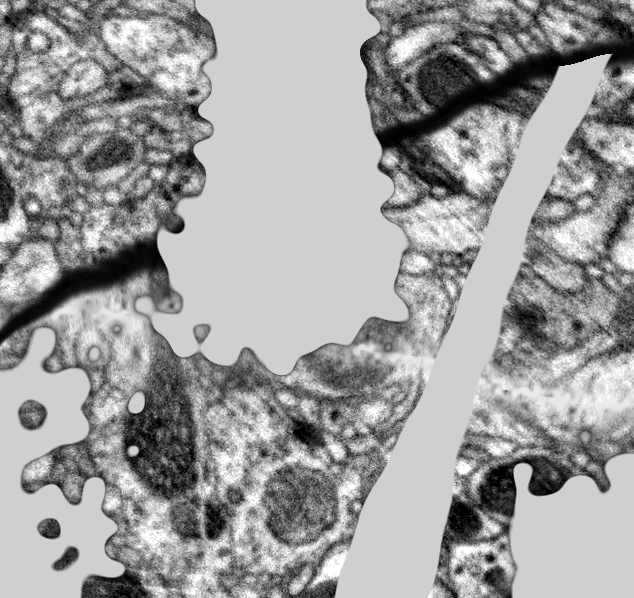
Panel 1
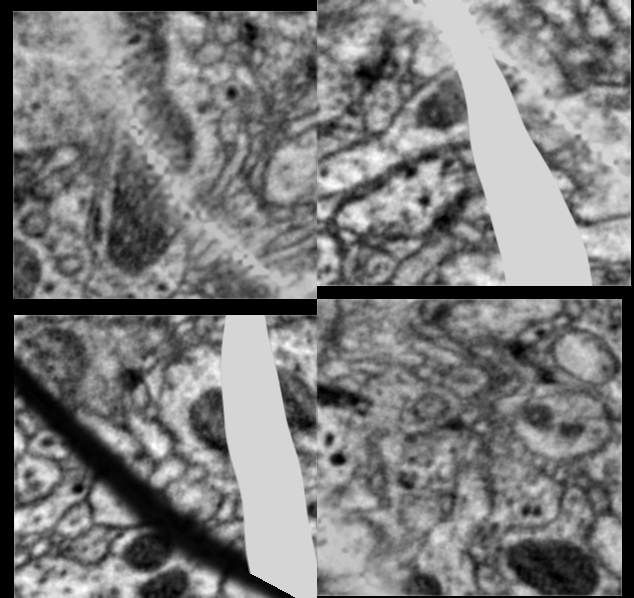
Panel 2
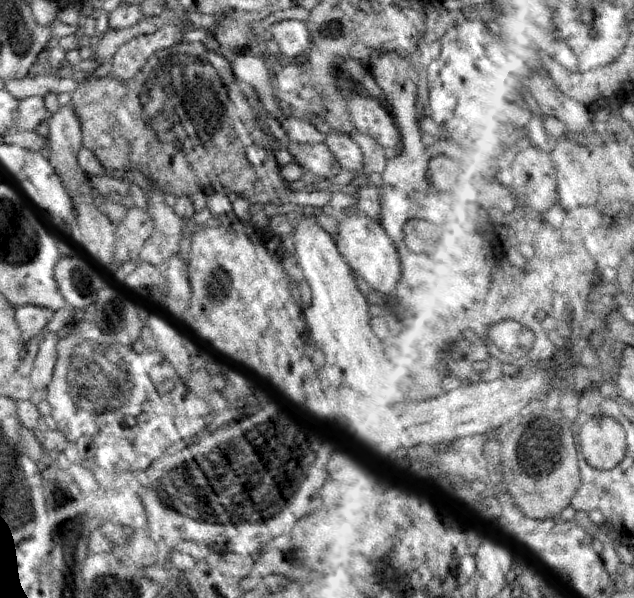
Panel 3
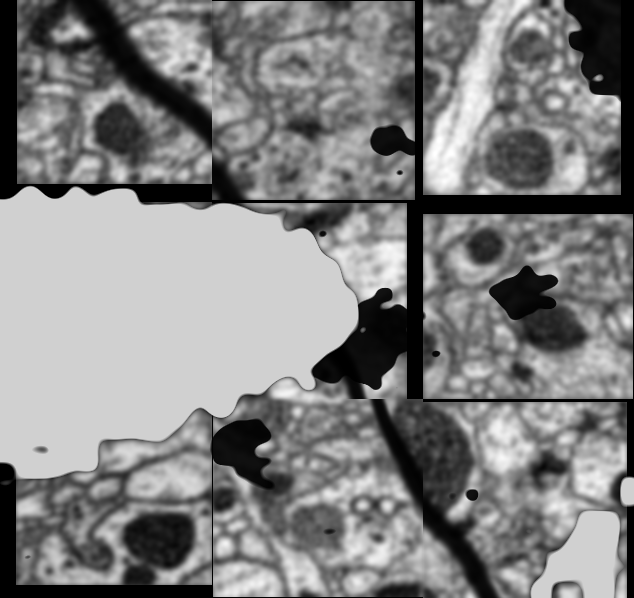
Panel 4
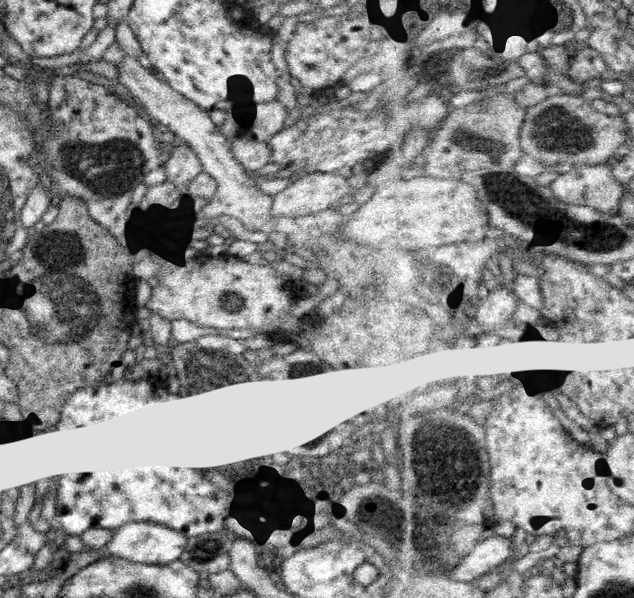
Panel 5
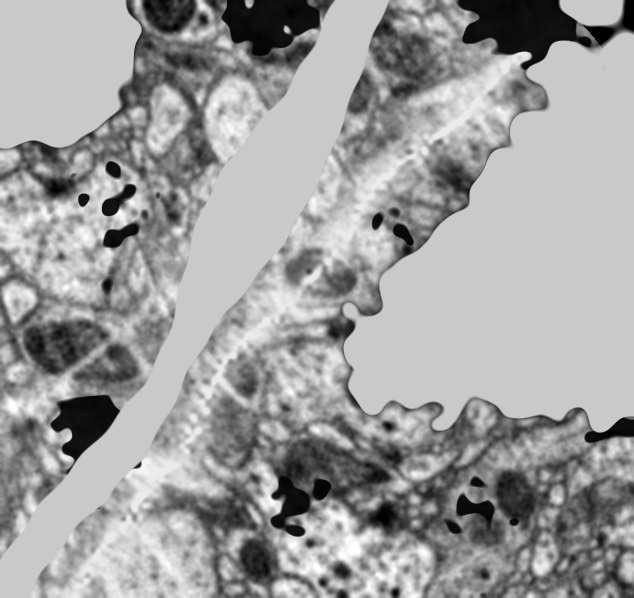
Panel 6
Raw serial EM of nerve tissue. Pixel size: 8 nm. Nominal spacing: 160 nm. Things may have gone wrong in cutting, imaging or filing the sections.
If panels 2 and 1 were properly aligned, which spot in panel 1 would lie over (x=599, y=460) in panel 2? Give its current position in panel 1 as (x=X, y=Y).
(x=50, y=206)

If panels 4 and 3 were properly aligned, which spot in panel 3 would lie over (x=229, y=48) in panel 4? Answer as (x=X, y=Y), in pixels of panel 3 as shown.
(x=533, y=130)

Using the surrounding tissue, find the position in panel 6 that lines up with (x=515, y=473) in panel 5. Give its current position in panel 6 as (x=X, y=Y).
(x=70, y=246)

